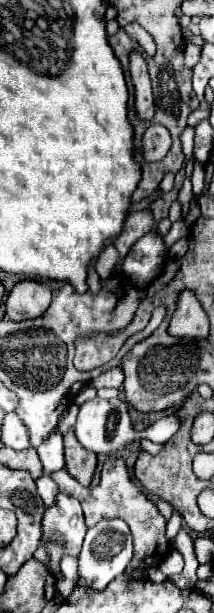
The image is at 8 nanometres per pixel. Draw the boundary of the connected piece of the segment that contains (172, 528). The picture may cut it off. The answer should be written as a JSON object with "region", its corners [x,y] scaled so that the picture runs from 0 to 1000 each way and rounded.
{"region":[[[808,830],[799,843],[776,855],[776,876],[790,884],[813,884],[846,861],[846,840],[822,830]]]}

